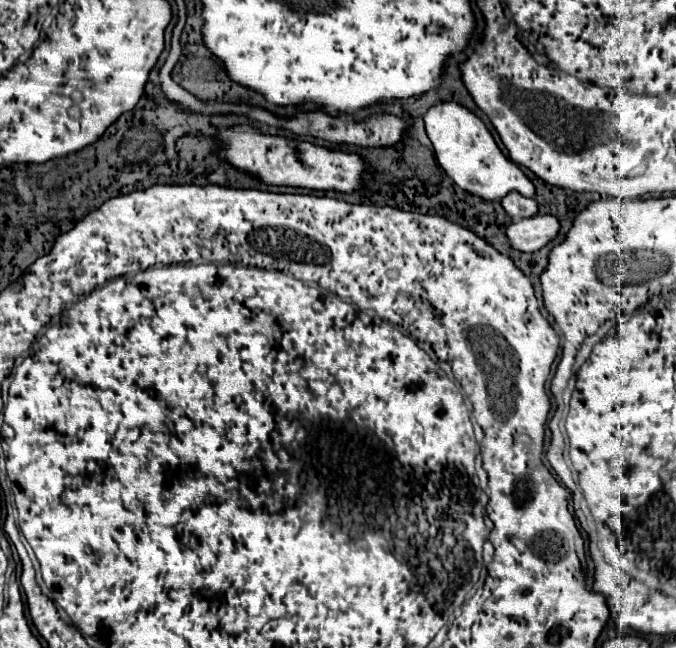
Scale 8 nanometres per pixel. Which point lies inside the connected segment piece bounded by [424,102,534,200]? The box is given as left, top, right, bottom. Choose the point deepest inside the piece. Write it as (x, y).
(463, 146)

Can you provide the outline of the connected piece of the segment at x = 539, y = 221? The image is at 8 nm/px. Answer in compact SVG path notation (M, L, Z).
M536 214L512 222L506 230L510 244L520 252L538 252L560 232L560 220L552 214Z

